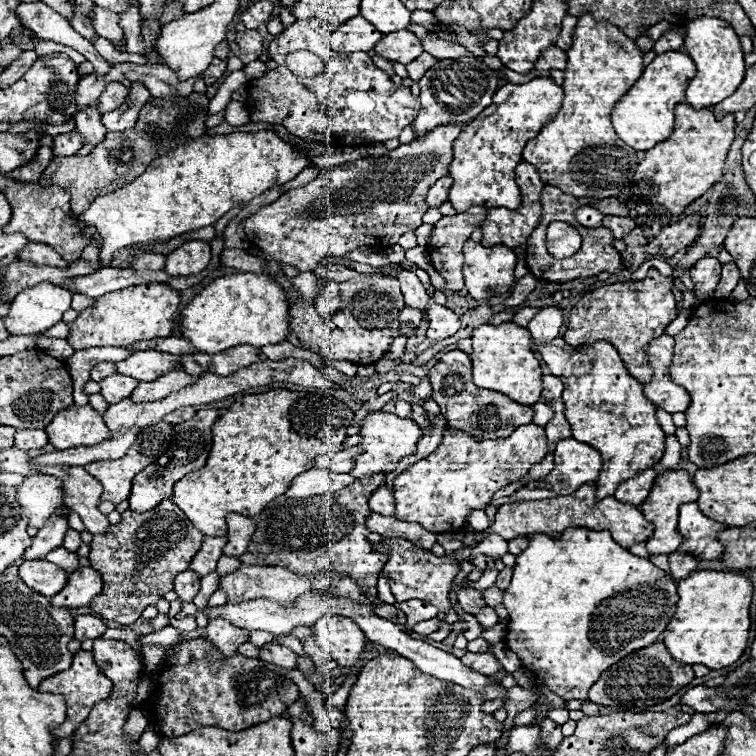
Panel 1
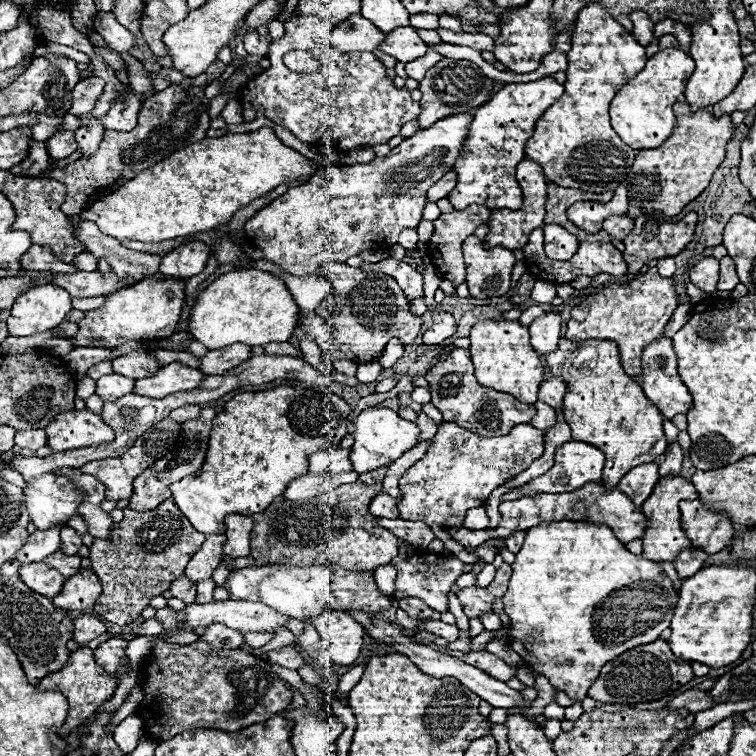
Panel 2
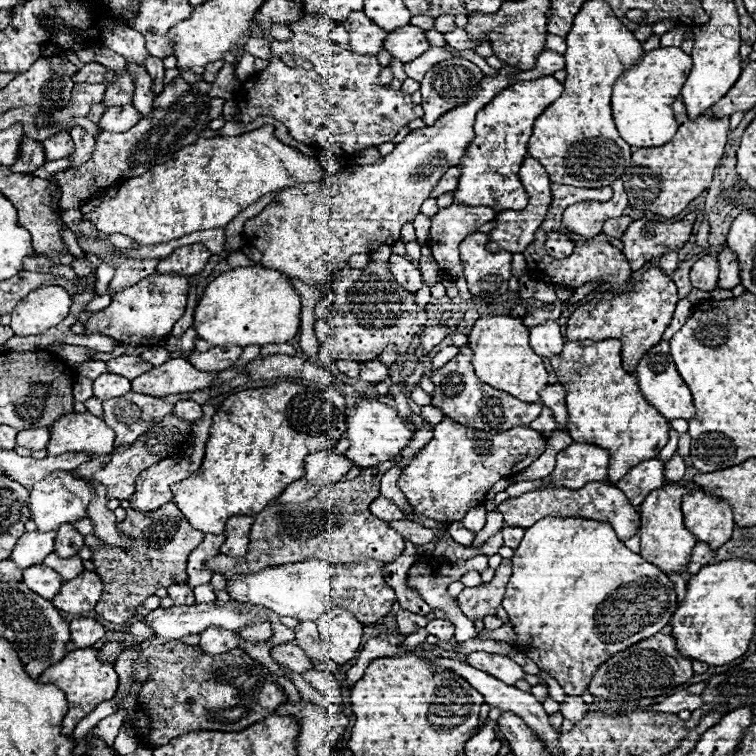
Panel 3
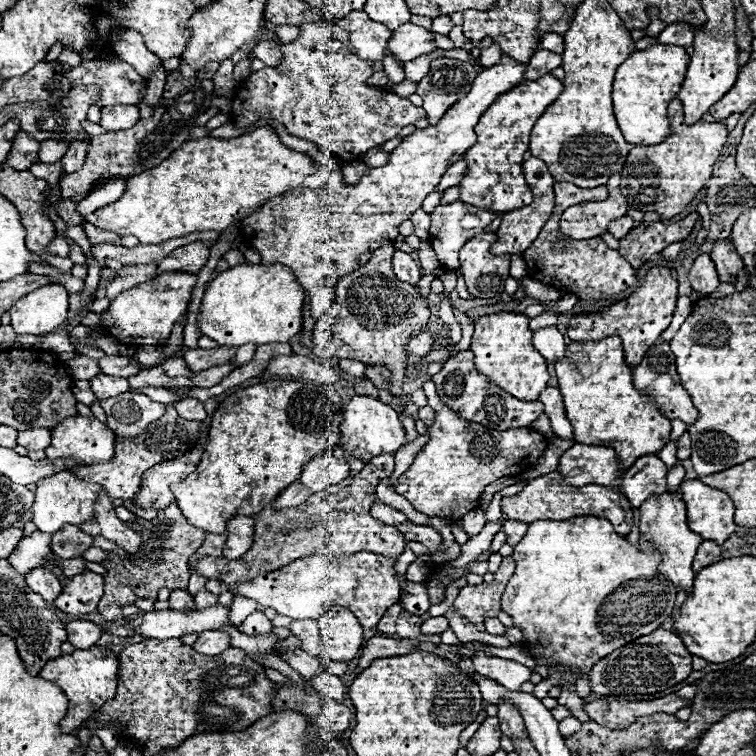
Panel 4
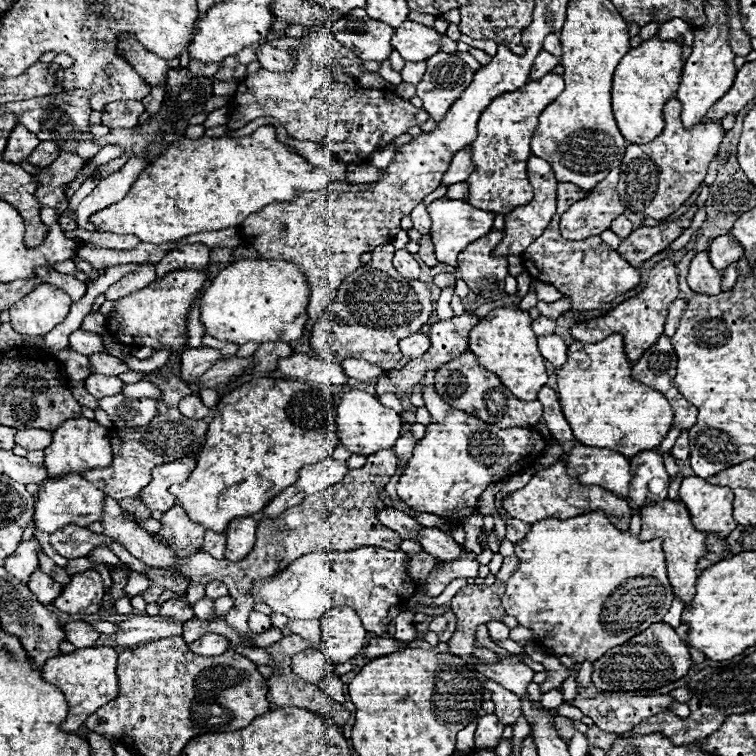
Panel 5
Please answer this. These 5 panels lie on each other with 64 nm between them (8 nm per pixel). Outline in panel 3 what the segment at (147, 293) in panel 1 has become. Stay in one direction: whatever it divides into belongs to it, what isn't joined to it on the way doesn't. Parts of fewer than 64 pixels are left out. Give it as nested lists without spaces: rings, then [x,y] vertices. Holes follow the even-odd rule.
[[[154,274],[144,278],[142,282],[130,286],[128,290],[120,290],[112,296],[112,304],[100,312],[94,312],[86,322],[86,334],[104,334],[116,340],[116,344],[132,344],[146,340],[162,340],[170,334],[172,326],[180,320],[188,300],[190,278],[188,276],[172,276],[172,274]]]

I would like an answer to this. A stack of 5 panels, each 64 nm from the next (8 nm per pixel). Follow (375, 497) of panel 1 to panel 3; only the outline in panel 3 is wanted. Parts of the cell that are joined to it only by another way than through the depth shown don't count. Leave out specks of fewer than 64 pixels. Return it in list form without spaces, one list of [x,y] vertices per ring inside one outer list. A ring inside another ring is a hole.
[[[378,496],[372,504],[370,504],[370,512],[380,518],[380,520],[386,520],[386,522],[392,522],[392,520],[398,520],[398,518],[406,518],[404,512],[390,500]]]

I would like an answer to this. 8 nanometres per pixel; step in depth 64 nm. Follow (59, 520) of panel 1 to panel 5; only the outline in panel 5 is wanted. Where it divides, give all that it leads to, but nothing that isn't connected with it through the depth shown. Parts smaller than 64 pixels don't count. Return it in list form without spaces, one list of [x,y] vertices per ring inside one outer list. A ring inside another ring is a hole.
[[[36,538],[20,542],[16,552],[10,558],[4,560],[4,566],[6,566],[8,574],[14,576],[18,582],[26,584],[30,574],[34,570],[38,570],[38,550],[40,550],[40,544],[38,544]]]

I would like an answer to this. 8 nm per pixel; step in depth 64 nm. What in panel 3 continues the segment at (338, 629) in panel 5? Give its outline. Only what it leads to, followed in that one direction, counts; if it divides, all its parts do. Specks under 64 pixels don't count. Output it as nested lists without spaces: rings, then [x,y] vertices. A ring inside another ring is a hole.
[[[330,608],[318,620],[320,646],[336,664],[346,664],[358,656],[362,644],[362,624],[344,608]]]

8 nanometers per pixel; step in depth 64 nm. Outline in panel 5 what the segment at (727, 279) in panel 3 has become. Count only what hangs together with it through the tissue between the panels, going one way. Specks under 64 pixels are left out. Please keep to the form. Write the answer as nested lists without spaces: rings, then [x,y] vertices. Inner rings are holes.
[[[722,234],[712,240],[708,254],[710,254],[714,268],[724,270],[730,262],[740,260],[744,256],[744,250],[742,250],[742,246],[738,246],[738,242],[730,234]]]

